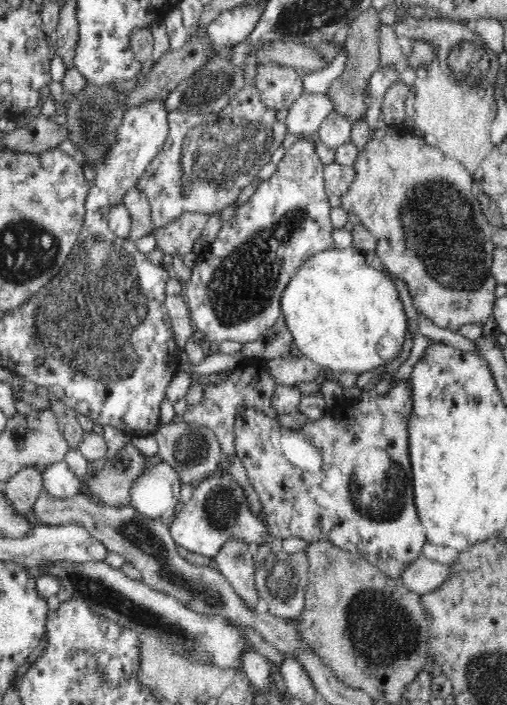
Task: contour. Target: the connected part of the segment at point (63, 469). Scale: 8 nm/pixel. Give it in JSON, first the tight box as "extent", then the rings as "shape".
{"extent":[42,460,84,498],"shape":[[[65,460],[50,464],[42,473],[43,488],[56,498],[70,498],[84,490],[84,482],[79,476]]]}

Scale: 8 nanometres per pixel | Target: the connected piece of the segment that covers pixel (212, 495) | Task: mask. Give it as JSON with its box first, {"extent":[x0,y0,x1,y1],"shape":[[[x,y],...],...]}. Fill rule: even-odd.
{"extent":[168,469,269,571],"shape":[[[217,469],[213,474],[204,477],[195,489],[191,499],[184,503],[182,509],[168,526],[171,537],[177,546],[182,546],[190,552],[197,552],[211,559],[209,568],[219,571],[215,567],[215,556],[218,551],[230,540],[252,544],[252,547],[262,543],[269,531],[268,520],[265,513],[262,519],[250,511],[246,494],[242,487],[234,481],[232,475],[224,469]]]}

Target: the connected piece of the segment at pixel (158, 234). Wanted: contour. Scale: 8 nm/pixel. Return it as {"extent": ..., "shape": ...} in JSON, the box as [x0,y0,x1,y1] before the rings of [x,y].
{"extent":[153,212,208,254],"shape":[[[183,212],[176,220],[153,230],[156,246],[164,254],[191,252],[194,242],[200,238],[206,222],[208,222],[206,214]]]}

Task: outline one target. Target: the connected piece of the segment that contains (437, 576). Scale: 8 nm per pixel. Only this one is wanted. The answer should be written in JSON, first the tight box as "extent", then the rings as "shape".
{"extent":[401,556,452,595],"shape":[[[420,556],[404,570],[401,579],[410,592],[423,595],[441,587],[450,574],[452,564],[446,565]]]}

